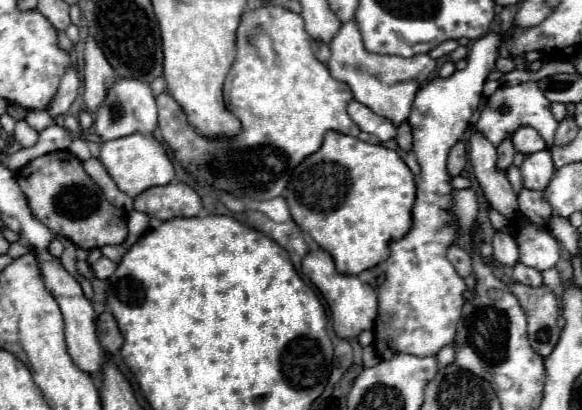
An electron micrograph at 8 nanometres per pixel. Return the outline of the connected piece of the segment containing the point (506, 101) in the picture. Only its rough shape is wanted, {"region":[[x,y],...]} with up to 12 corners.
{"region":[[535,81],[501,85],[471,129],[493,145],[523,125],[553,145],[559,123]]}

